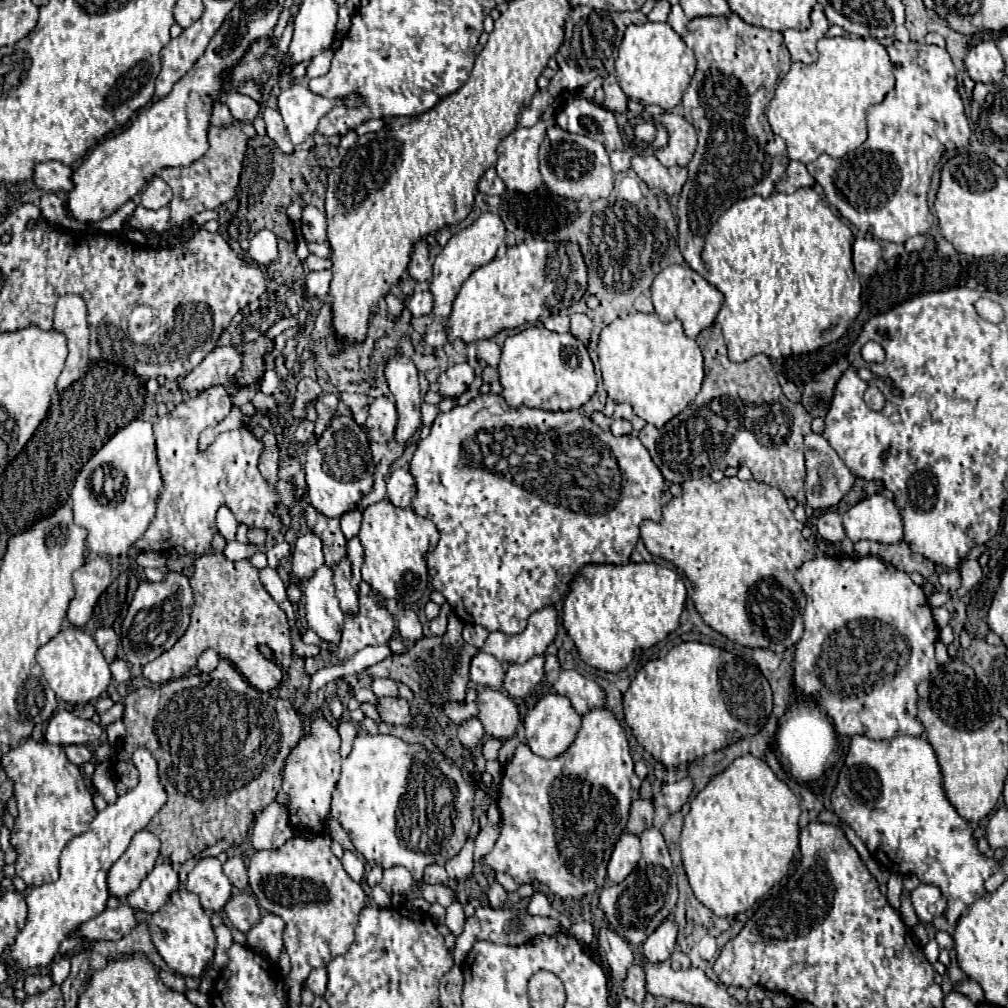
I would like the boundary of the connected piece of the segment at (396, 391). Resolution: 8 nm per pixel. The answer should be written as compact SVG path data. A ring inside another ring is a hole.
M394 354L384 364L384 378L390 392L396 400L398 424L396 424L396 442L404 444L420 428L420 388L418 388L418 370L414 362L402 354Z

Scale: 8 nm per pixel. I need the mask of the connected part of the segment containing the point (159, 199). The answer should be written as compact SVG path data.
M154 174L148 182L146 182L146 188L142 192L142 206L144 208L150 208L150 210L158 210L162 206L168 206L172 200L172 190L170 186L158 176Z

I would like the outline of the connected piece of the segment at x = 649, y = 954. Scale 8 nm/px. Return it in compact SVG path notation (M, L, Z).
M670 916L662 920L662 924L644 940L642 954L650 962L662 962L668 960L670 954L676 950L676 938L678 938L678 924Z

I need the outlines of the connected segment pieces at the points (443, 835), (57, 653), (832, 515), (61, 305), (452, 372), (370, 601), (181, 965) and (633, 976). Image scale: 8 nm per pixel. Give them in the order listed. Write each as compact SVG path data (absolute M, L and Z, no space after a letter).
M358 734L354 738L352 752L342 762L342 776L332 794L332 816L348 832L352 844L366 862L382 868L404 866L416 882L422 880L424 868L432 864L432 856L435 856L437 864L444 866L447 860L462 850L472 826L472 814L474 788L450 758L432 754L418 744L410 746L388 734Z
M72 626L62 628L48 644L38 648L36 660L42 666L44 678L50 684L50 688L54 690L56 698L62 698L64 702L70 702L74 706L76 704L84 706L88 702L98 700L102 696L102 692L106 692L106 688L112 680L108 662L102 656L100 648L96 646L94 638L80 628L72 628Z
M828 510L824 512L820 518L818 518L818 534L828 540L828 542L840 542L846 534L844 534L844 528L842 528L842 520L840 520L840 514L834 512L834 510Z
M64 294L58 298L54 310L54 328L62 330L68 338L66 368L58 378L58 392L60 392L78 378L82 378L86 366L90 366L86 302L80 294Z
M468 362L456 364L440 374L438 394L442 398L458 398L466 392L466 388L472 384L472 380L474 380L474 368Z
M358 592L358 612L356 614L344 614L344 628L342 628L342 638L338 644L330 644L326 640L322 640L312 628L308 628L302 636L302 642L306 644L316 644L322 650L328 650L330 654L334 654L340 662L348 660L350 656L354 656L358 650L366 648L366 646L384 646L390 642L392 634L394 634L394 618L388 612L384 600L380 600L378 596L362 596Z
M178 888L170 894L170 900L152 916L150 920L150 934L156 950L164 958L164 962L182 976L200 976L206 964L214 956L216 948L216 936L210 926L210 916L204 912L204 908L198 902L198 896Z
M638 964L630 966L626 978L620 982L620 988L622 988L626 998L630 998L634 1002L642 1002L646 988L644 988L644 974L642 974L642 968Z

